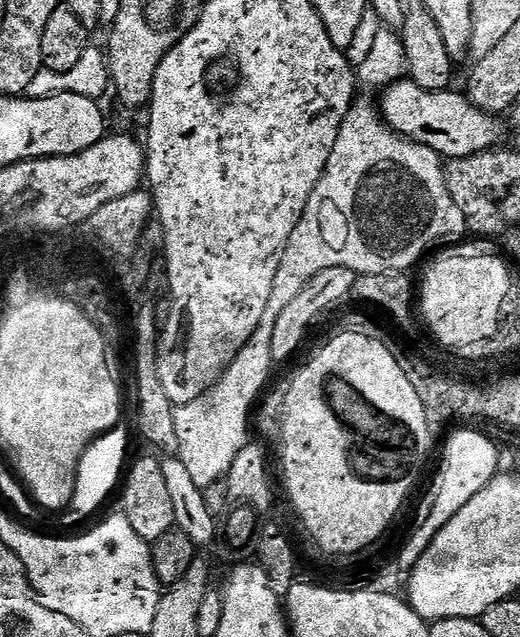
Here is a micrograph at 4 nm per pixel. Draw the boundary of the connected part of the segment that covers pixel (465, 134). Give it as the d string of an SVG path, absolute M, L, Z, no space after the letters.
M397 80L395 84L389 84L383 89L384 104L382 103L382 115L385 124L394 129L399 136L405 136L407 140L415 140L418 144L430 146L444 158L455 158L458 156L473 156L475 152L486 152L497 147L496 144L503 134L504 128L496 121L493 113L475 105L468 99L467 95L456 93L456 90L444 92L431 92L422 90L422 86L415 84L413 80Z

